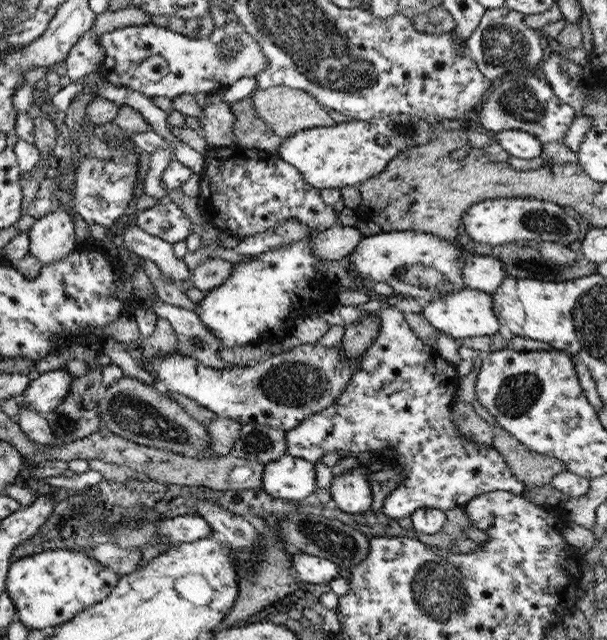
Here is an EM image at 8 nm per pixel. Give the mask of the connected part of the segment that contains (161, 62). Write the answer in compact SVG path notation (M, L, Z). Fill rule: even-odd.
M227 21L223 27L215 27L207 39L191 39L152 23L135 25L135 27L125 27L103 33L100 37L100 45L104 49L104 61L100 64L99 72L105 81L126 87L131 91L137 91L149 98L167 97L173 99L173 97L185 95L185 93L193 96L198 93L209 95L215 91L223 91L225 87L242 77L256 77L268 64L267 56L255 43L255 39L243 29L243 25L239 22L235 23L235 21ZM229 39L237 39L243 45L243 49L238 53L222 53L220 46Z

